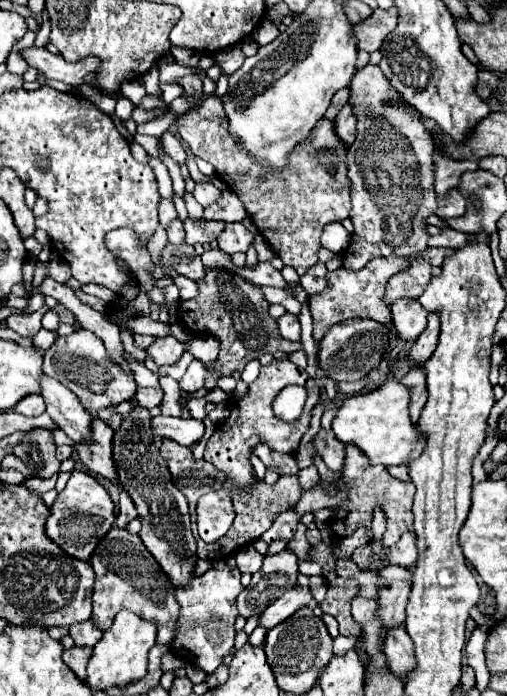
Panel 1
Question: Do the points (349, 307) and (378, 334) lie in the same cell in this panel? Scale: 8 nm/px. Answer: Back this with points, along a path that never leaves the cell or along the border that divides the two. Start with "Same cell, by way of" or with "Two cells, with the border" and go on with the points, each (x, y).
Two cells, with the border (319, 342), (335, 324), (343, 323), (345, 322), (345, 320), (351, 318), (376, 320), (377, 322), (382, 322), (385, 326), (391, 327)

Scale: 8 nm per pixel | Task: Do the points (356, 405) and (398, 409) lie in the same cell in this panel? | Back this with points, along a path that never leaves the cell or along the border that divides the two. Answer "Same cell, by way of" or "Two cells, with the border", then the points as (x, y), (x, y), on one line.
Same cell, by way of (377, 411)

